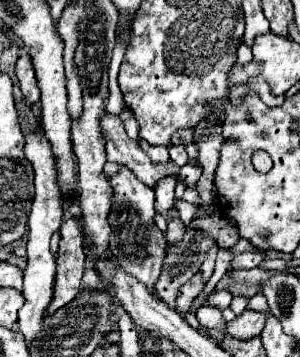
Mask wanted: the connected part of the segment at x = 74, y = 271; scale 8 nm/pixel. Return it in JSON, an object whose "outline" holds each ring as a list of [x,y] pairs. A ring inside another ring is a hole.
{"outline":[[[71,217],[63,221],[61,243],[57,251],[57,275],[51,307],[47,307],[47,315],[53,315],[59,307],[67,305],[81,291],[81,277],[85,267],[85,251],[83,251],[83,235],[77,227],[77,221]]]}

